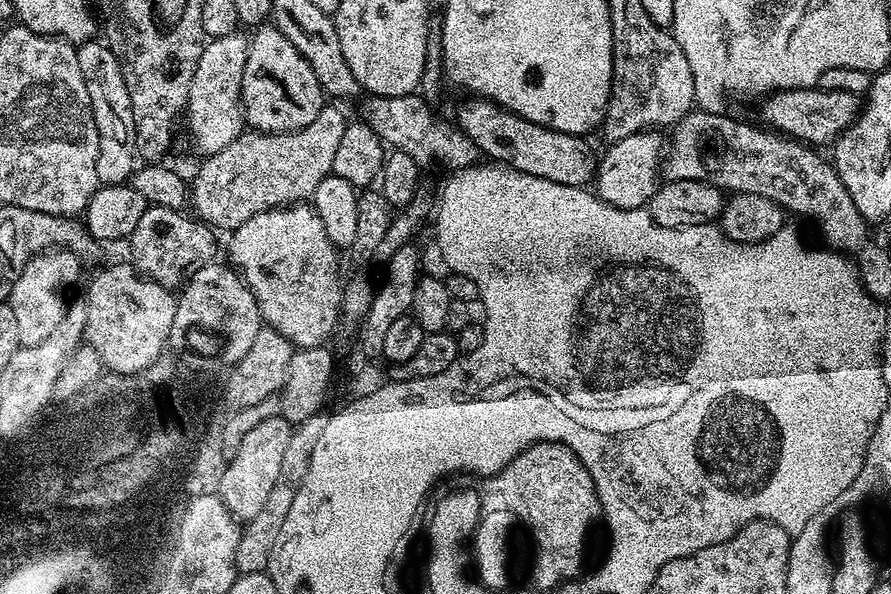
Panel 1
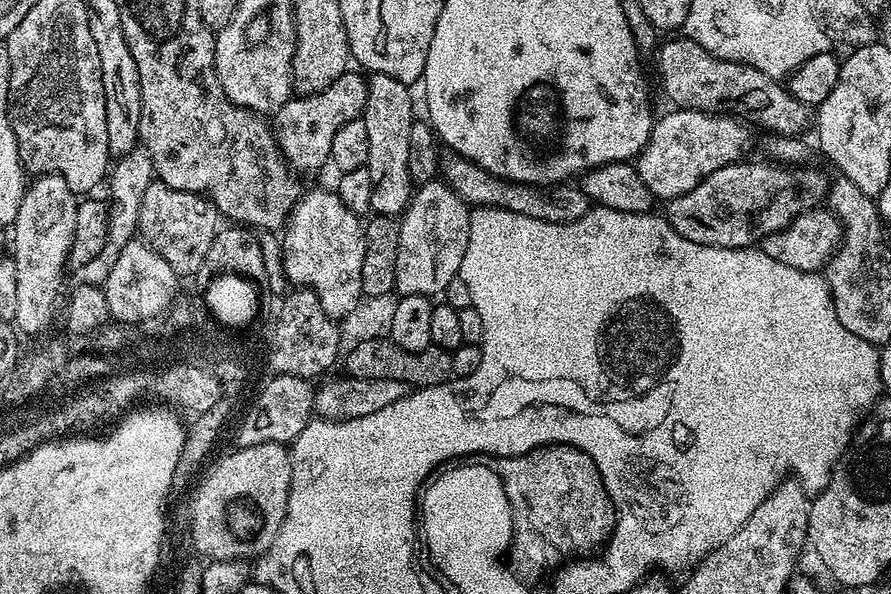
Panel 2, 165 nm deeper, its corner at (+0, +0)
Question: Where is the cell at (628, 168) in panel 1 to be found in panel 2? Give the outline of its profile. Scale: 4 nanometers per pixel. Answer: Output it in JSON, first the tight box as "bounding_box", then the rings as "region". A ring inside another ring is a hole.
{"bounding_box":[634,108,752,202],"region":[[[676,108],[657,119],[652,126],[648,145],[634,161],[642,182],[650,186],[657,201],[667,202],[694,190],[698,182],[710,178],[714,170],[737,163],[748,148],[752,136],[745,121],[727,114],[699,112],[693,108]]]}

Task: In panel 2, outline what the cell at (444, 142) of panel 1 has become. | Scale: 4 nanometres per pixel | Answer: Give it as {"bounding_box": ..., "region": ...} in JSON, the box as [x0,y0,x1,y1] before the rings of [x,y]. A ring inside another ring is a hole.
{"bounding_box":[441,154,592,224],"region":[[[455,154],[445,157],[441,163],[443,179],[448,186],[455,190],[464,202],[473,207],[489,207],[510,209],[512,213],[522,214],[535,220],[554,222],[555,224],[569,224],[576,221],[589,211],[592,201],[577,185],[559,184],[555,187],[555,195],[543,190],[537,185],[516,184],[492,176],[484,168],[478,167],[464,156]]]}

